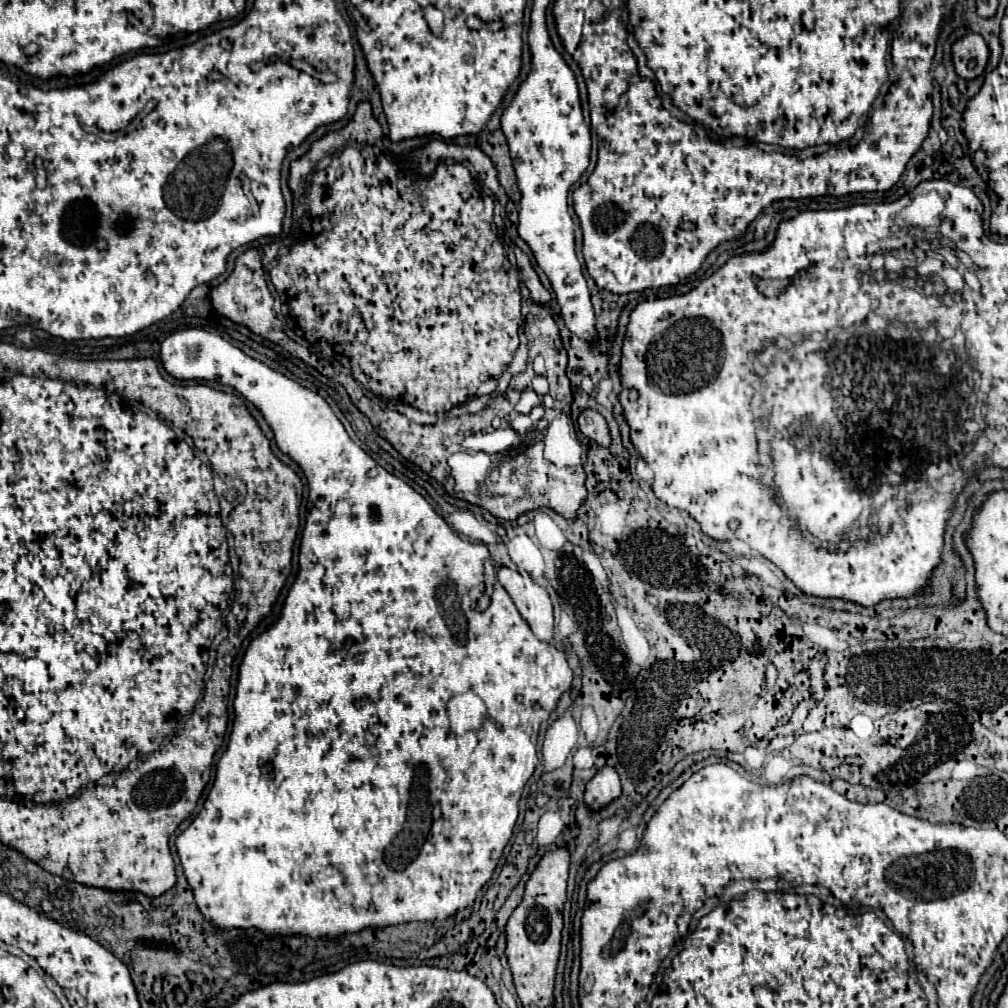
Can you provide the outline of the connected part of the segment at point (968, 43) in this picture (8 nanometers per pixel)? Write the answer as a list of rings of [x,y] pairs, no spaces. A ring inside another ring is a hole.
[[[967,33],[965,37],[957,39],[951,47],[955,73],[963,79],[979,77],[989,61],[987,43],[979,33]]]

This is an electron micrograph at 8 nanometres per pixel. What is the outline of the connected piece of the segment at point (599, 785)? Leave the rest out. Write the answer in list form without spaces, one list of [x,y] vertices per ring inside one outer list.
[[[601,767],[587,783],[585,803],[589,809],[601,809],[621,795],[621,779],[615,767]]]

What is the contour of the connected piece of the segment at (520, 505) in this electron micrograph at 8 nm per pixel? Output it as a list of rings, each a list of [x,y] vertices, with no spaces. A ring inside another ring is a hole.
[[[535,443],[521,451],[517,457],[503,461],[499,465],[499,481],[491,485],[491,491],[487,491],[489,497],[483,497],[483,507],[491,511],[491,515],[499,519],[517,519],[525,511],[549,507],[563,515],[565,519],[575,519],[575,511],[581,507],[581,503],[587,497],[585,491],[585,471],[581,465],[575,467],[555,467],[551,461],[543,457],[543,443]],[[505,471],[511,471],[505,475]]]

